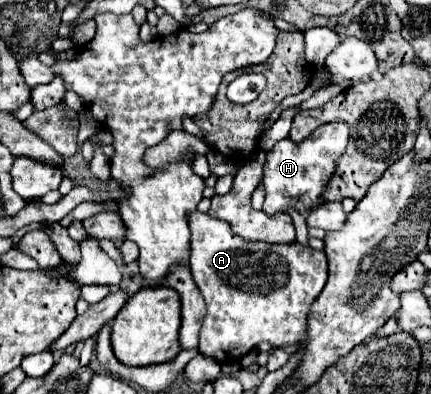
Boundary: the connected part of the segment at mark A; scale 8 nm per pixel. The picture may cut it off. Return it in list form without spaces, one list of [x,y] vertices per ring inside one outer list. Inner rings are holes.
[[[198,210],[188,220],[192,228],[190,270],[208,306],[200,330],[200,354],[224,364],[242,358],[260,342],[268,342],[274,348],[302,344],[310,306],[328,276],[324,252],[298,242],[250,244],[232,232],[228,222]]]

